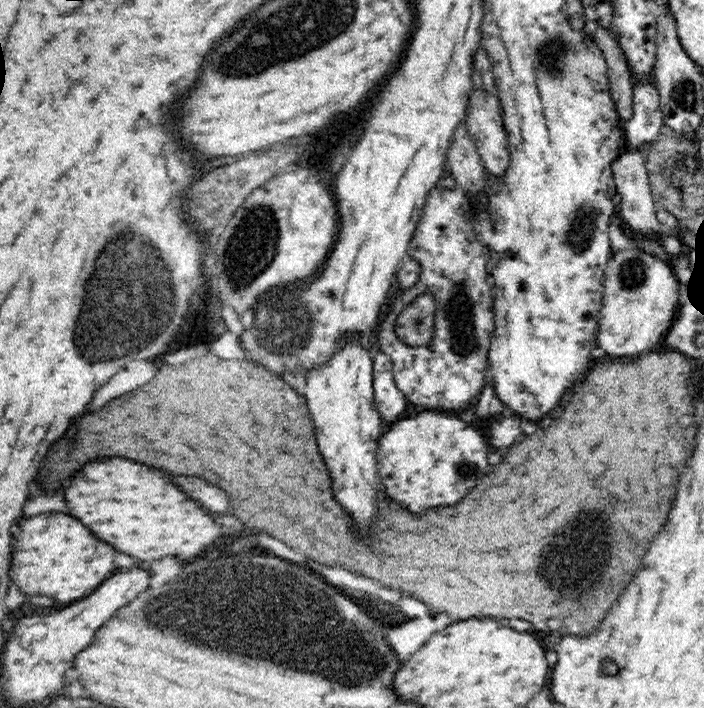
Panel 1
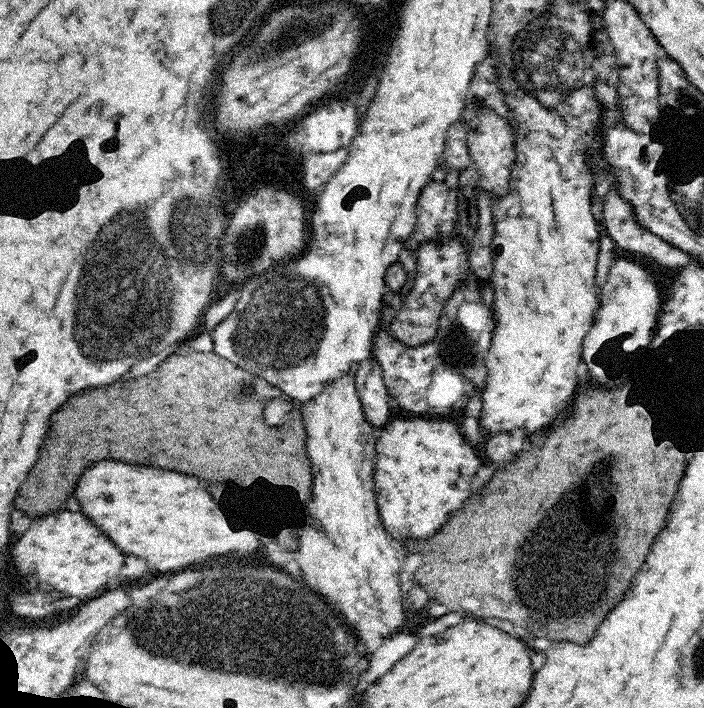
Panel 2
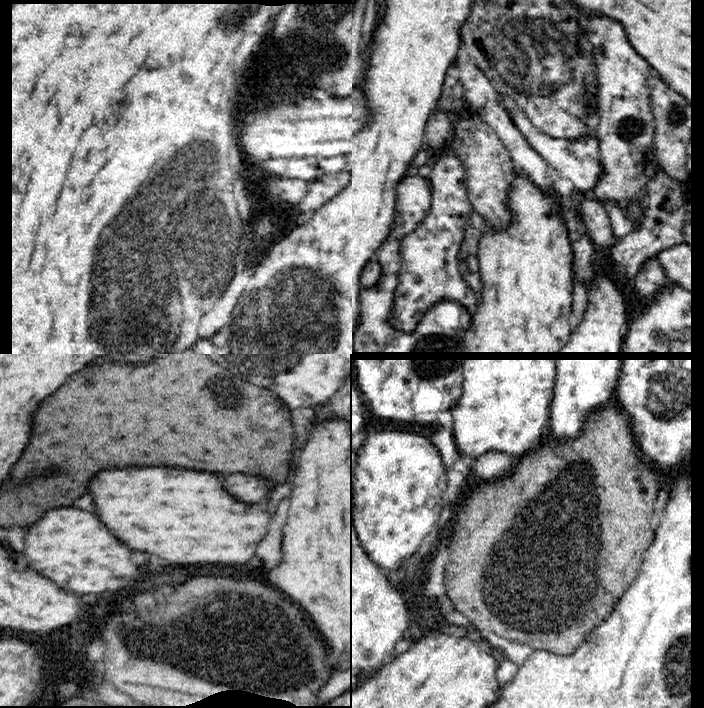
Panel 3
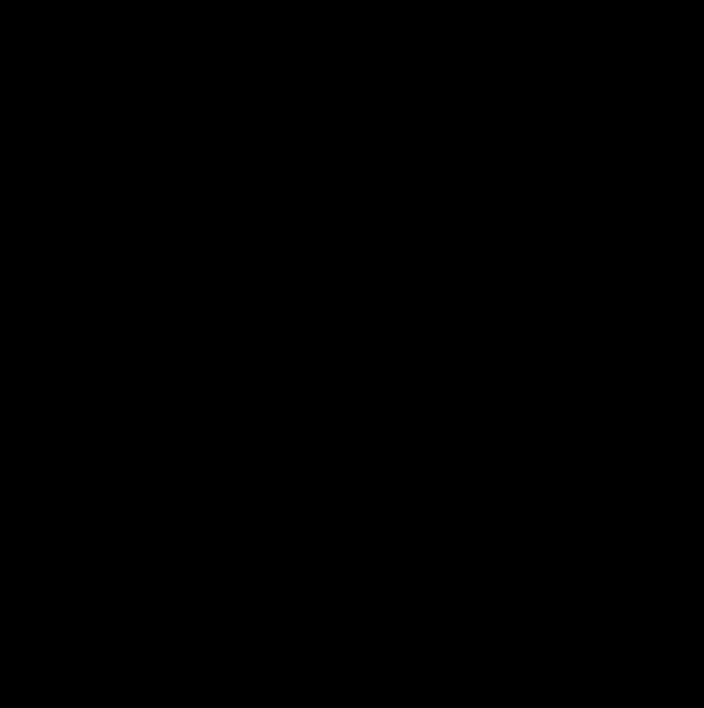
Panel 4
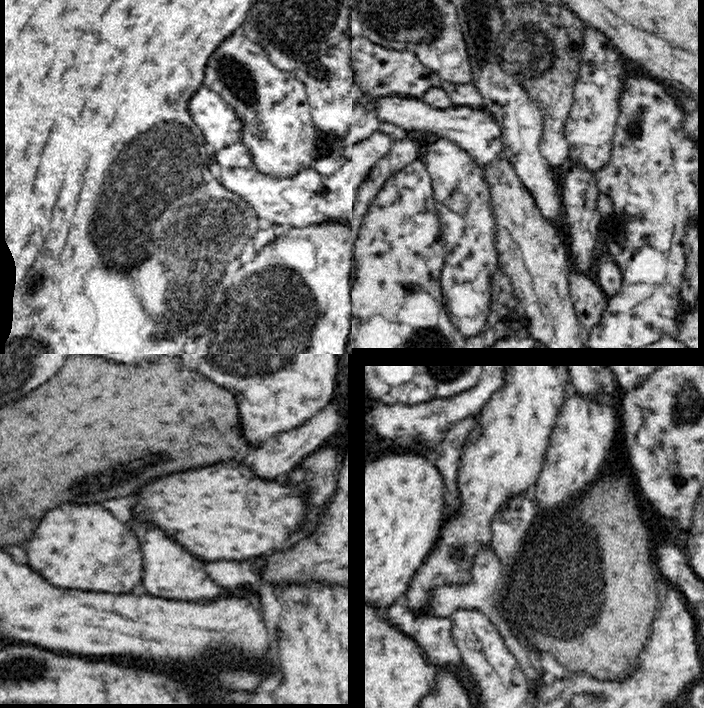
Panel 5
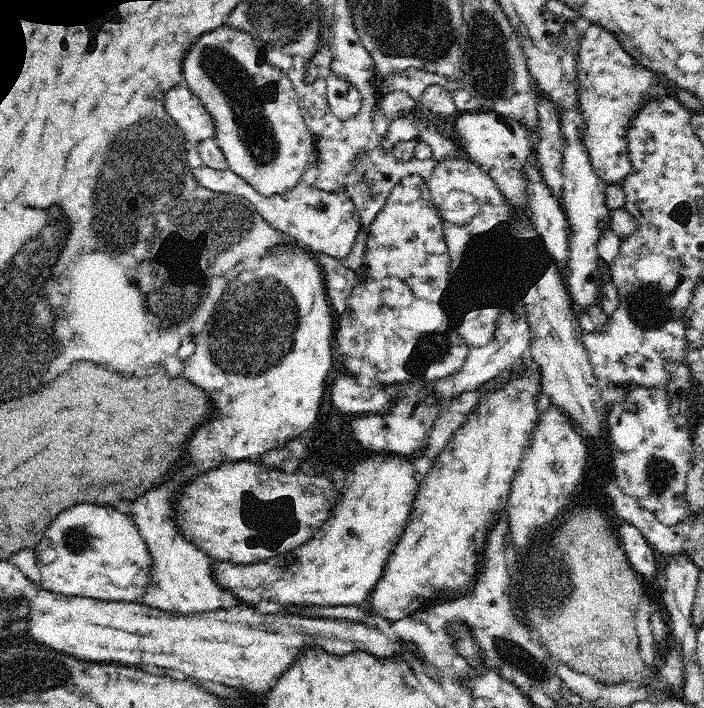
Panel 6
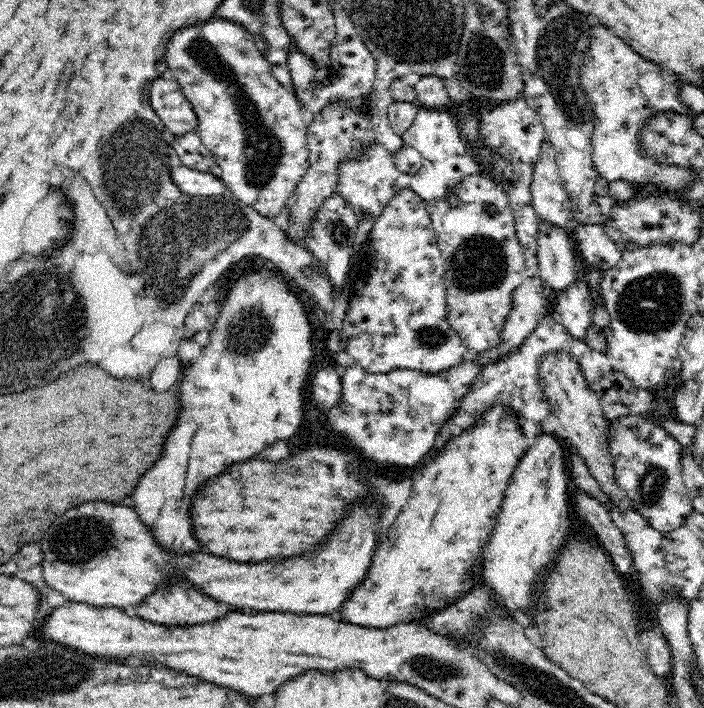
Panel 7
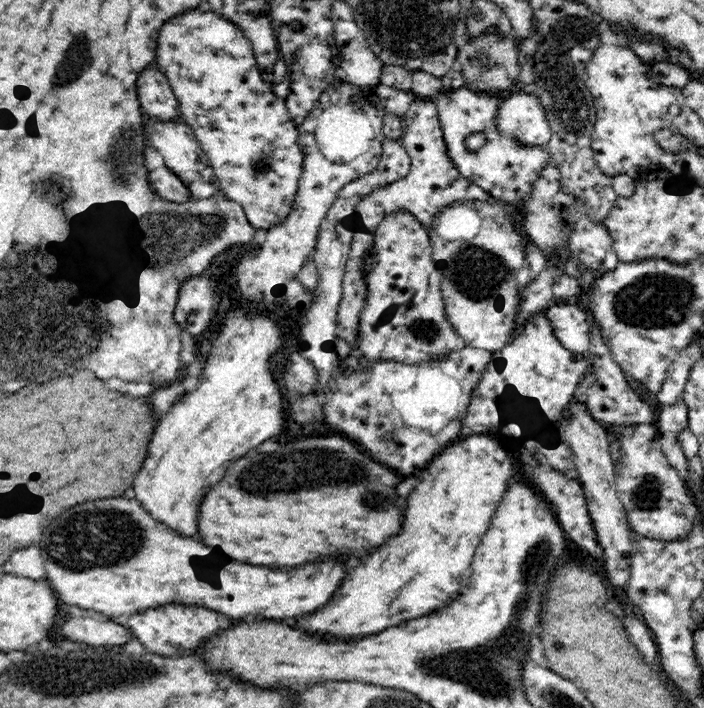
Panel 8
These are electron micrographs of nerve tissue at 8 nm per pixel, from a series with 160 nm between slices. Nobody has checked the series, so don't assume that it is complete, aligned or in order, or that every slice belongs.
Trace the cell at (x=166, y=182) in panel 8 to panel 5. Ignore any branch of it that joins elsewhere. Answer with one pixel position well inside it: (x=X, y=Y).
(x=308, y=200)

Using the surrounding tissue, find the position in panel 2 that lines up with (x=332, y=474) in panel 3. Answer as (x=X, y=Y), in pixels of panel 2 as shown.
(x=334, y=477)

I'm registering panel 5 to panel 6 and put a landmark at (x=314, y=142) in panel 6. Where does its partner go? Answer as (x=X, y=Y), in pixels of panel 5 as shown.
(x=319, y=142)

